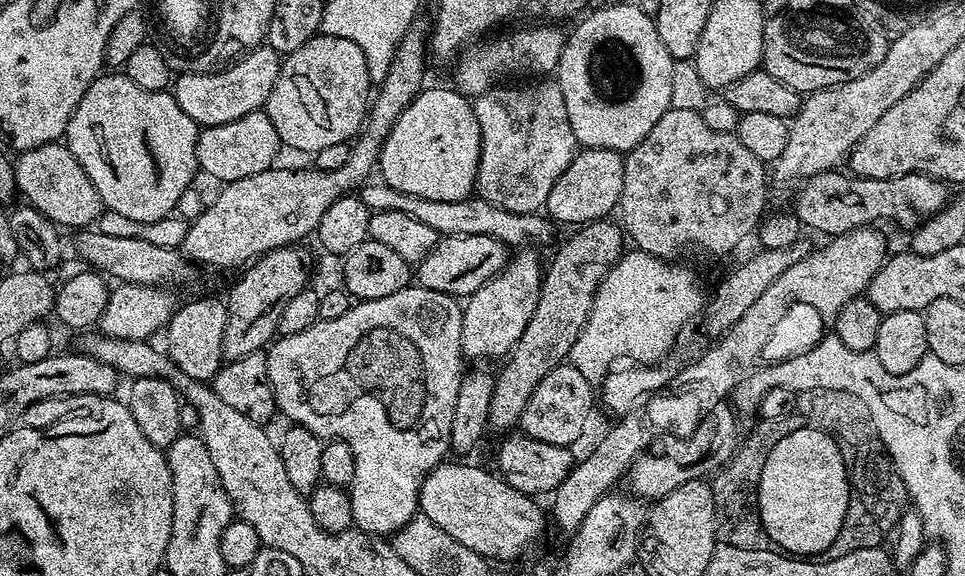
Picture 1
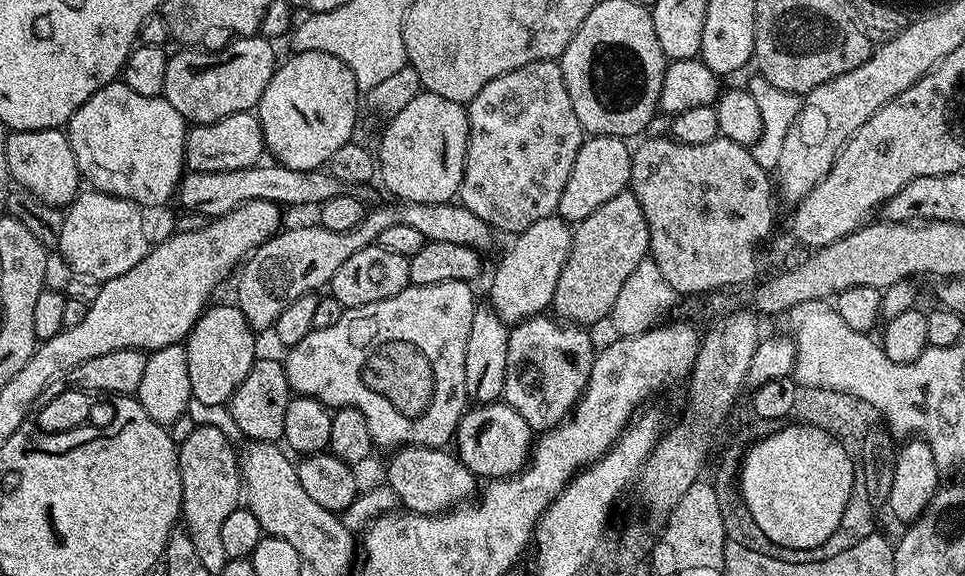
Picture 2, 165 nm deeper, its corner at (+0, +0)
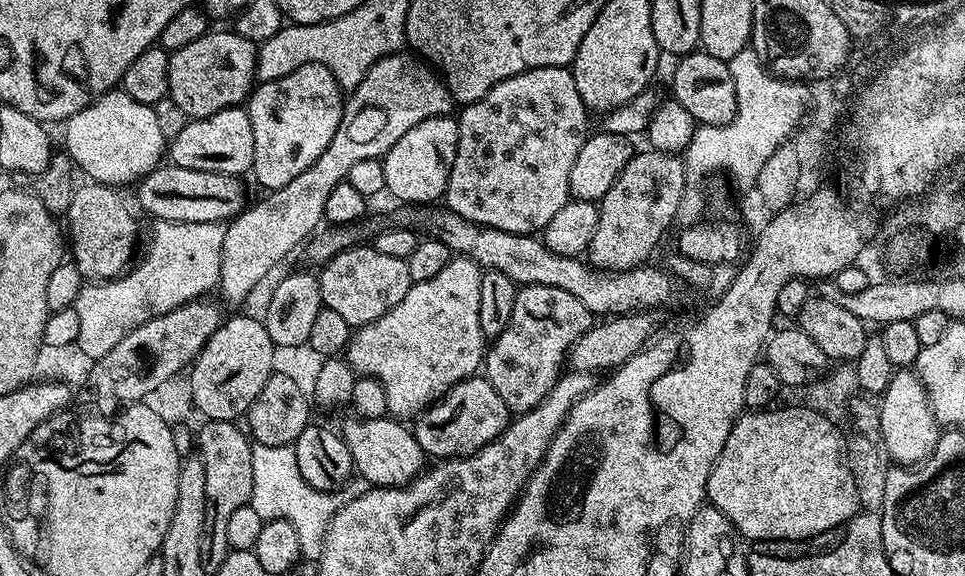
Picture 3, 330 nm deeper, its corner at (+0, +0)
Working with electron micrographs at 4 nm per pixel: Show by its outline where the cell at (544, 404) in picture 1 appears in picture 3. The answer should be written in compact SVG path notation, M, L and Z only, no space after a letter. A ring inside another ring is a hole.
M525 284L514 298L514 311L502 334L491 341L482 365L483 375L498 390L509 413L519 414L537 408L550 394L566 368L572 344L594 323L593 313L574 294L554 286Z

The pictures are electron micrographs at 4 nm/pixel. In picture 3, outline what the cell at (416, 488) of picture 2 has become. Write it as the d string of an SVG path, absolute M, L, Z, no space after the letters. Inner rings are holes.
M355 414L349 417L342 427L342 435L350 450L353 469L359 476L368 478L377 488L402 488L425 471L426 457L418 446L415 431L404 425L407 423L388 416L369 420Z

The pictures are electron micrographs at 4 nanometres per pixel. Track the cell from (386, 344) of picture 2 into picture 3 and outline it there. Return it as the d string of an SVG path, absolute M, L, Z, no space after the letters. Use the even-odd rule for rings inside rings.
M456 256L434 278L413 283L406 298L382 318L353 331L346 359L353 372L373 376L383 384L393 417L419 416L458 382L481 371L486 355L486 337L478 322L481 271L474 261Z

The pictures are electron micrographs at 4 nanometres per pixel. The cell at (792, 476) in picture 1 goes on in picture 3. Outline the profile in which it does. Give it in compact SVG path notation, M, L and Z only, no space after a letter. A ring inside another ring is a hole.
M795 407L793 412L770 414L745 411L730 430L721 456L708 475L706 500L711 507L726 514L732 527L745 541L772 542L777 538L805 538L822 534L825 529L847 525L862 508L852 474L848 474L844 468L842 446L831 423L814 410L804 407Z

